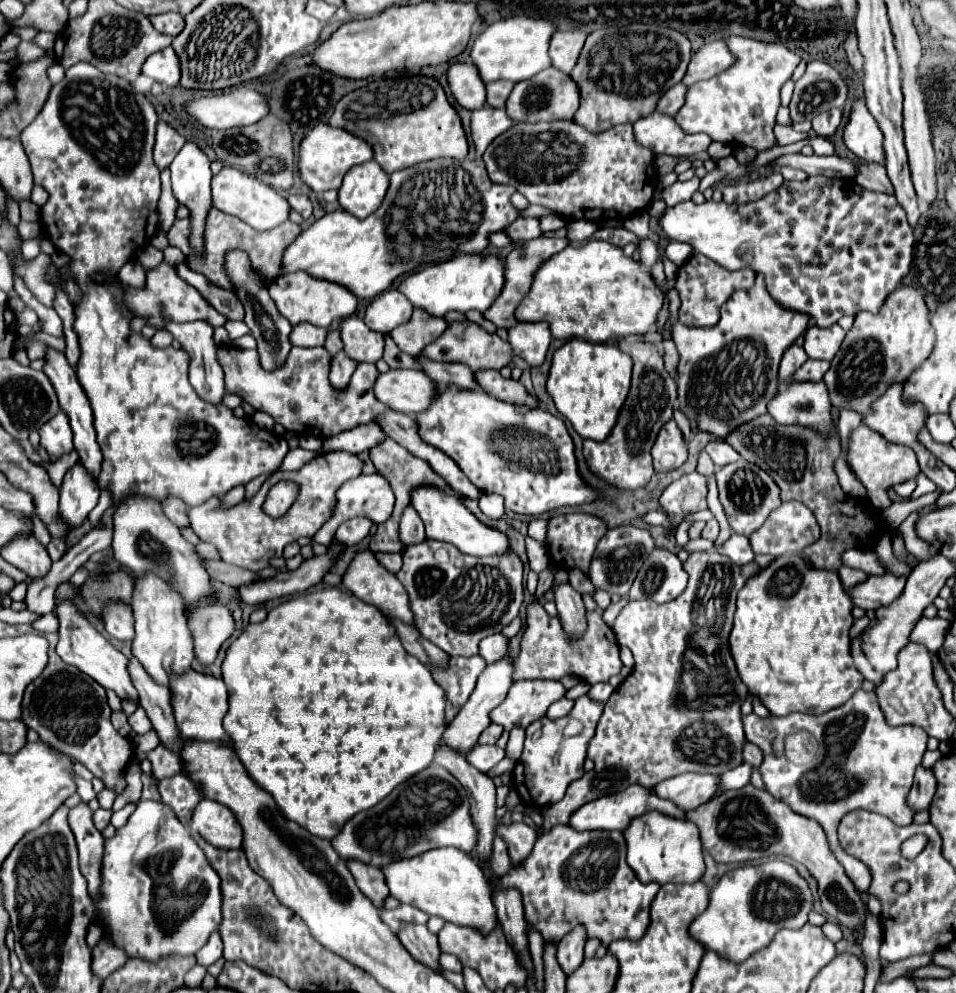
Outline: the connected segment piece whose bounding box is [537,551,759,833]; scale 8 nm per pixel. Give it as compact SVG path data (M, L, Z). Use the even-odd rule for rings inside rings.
M703 551L703 553L691 553L689 559L687 559L683 565L685 565L685 571L689 573L689 585L687 585L687 589L685 589L675 601L663 603L663 605L649 603L649 601L629 601L627 607L617 615L617 619L615 619L615 623L613 623L613 631L615 631L615 635L617 635L619 645L627 645L627 647L631 649L633 659L635 659L635 667L633 667L631 675L613 691L613 695L611 695L609 701L605 703L603 715L601 715L601 719L599 719L599 723L597 723L595 737L589 741L587 757L593 759L595 769L589 771L589 773L585 773L581 779L573 781L573 783L569 785L565 797L561 799L561 803L555 803L553 807L545 807L545 809L541 811L543 825L537 827L537 833L549 831L549 827L555 827L555 825L565 825L565 823L569 823L569 815L573 815L573 811L577 811L581 805L585 805L585 803L593 801L593 799L599 799L599 797L603 797L603 795L617 793L617 791L621 791L621 789L625 789L625 787L629 787L629 785L639 783L639 785L643 785L643 787L655 787L657 783L665 781L665 779L671 779L673 775L681 775L681 773L689 773L689 771L693 771L693 773L713 773L713 775L721 775L721 773L725 773L725 771L729 771L729 769L733 769L733 767L739 767L739 765L743 763L743 759L741 759L741 747L743 747L743 743L745 743L745 735L743 735L743 723L741 723L741 703L743 703L745 697L747 697L747 687L745 687L745 683L739 679L737 667L735 667L735 663L733 663L733 657L731 657L731 651L729 651L729 633L731 633L731 627L733 627L735 597L737 597L739 589L745 585L745 581L747 581L751 575L755 575L755 573L759 571L759 565L753 561L753 563L747 563L747 565L741 567L741 565L731 563L729 559L725 559L725 555L719 555L717 551L709 551L709 553L707 553L707 551ZM699 593L707 593L707 603L713 605L713 609L723 609L723 613L715 613L715 617L721 619L721 625L731 625L731 627L721 629L719 635L717 635L717 663L711 663L711 665L701 665L701 663L689 665L689 669L687 669L687 681L685 681L687 649L689 649L689 643L691 643L693 637L695 637L695 635L693 635L693 627L695 627L695 623L693 623L693 609L695 609L695 601L699 601Z

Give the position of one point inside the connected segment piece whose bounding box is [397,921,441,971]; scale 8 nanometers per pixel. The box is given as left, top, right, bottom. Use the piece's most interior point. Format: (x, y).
(418, 941)

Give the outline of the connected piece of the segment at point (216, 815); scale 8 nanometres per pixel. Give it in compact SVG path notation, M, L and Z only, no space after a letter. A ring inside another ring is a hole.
M201 799L193 813L193 825L201 837L219 849L241 849L243 847L243 829L237 823L229 807Z

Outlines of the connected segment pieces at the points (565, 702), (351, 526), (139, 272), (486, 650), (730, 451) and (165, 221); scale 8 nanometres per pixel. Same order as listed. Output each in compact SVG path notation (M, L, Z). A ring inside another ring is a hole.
M563 697L559 701L553 703L551 707L549 707L549 711L547 711L547 717L549 717L549 719L555 720L557 718L567 716L573 706L573 699L567 699L567 697Z
M359 517L359 519L349 519L345 523L341 523L341 527L337 529L335 533L335 539L345 543L347 547L359 543L363 537L369 535L369 529L371 529L371 521L365 519L365 517Z
M129 261L118 271L118 277L122 283L133 287L143 287L146 271L137 261Z
M495 633L495 635L489 635L481 641L479 645L479 655L487 661L487 663L493 663L493 661L499 661L501 657L507 655L507 647L509 647L509 639L501 633Z
M709 443L705 447L705 451L711 455L711 459L717 467L723 467L727 463L735 463L737 459L741 459L741 455L729 443Z
M169 169L161 173L161 197L157 203L157 213L159 213L159 229L169 233L169 227L175 221L175 211L179 203L171 193L171 179L169 179Z

